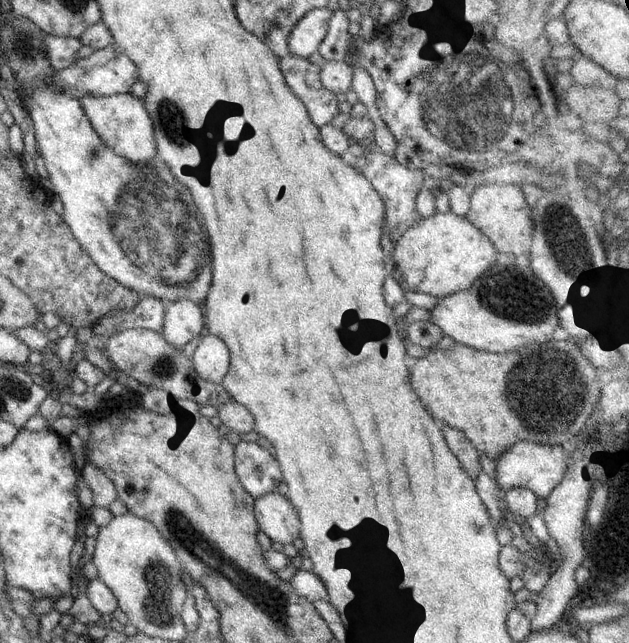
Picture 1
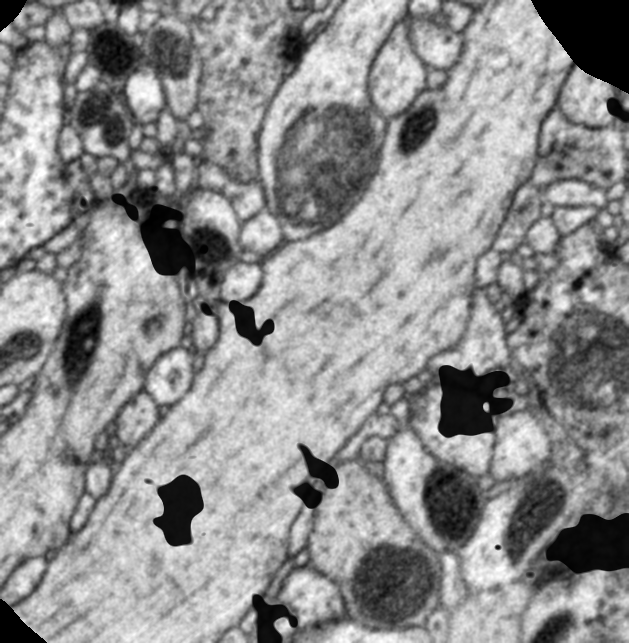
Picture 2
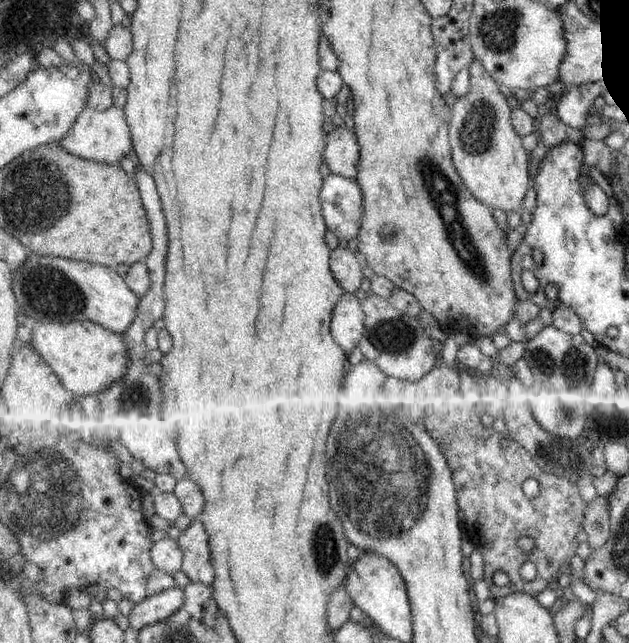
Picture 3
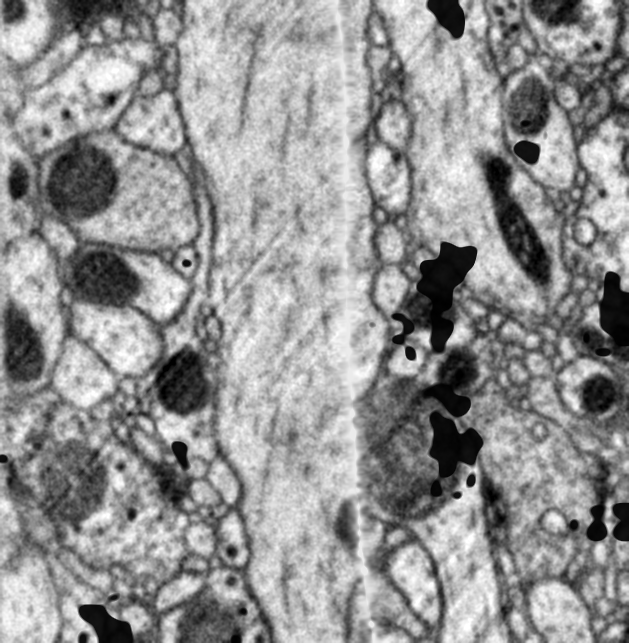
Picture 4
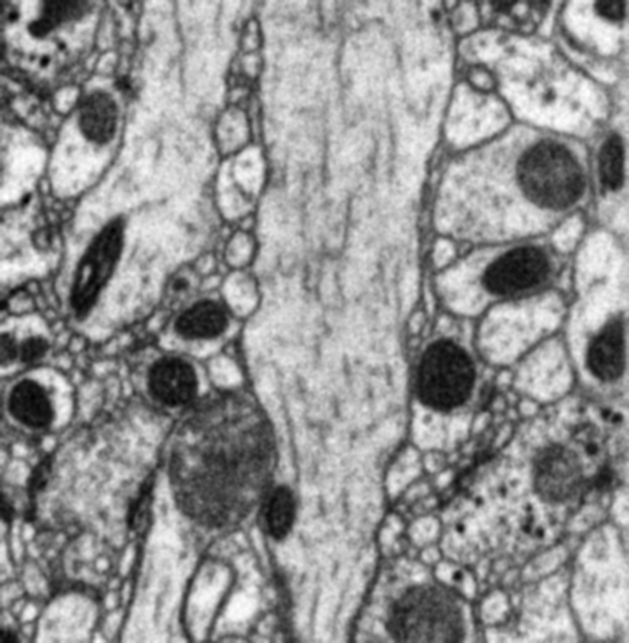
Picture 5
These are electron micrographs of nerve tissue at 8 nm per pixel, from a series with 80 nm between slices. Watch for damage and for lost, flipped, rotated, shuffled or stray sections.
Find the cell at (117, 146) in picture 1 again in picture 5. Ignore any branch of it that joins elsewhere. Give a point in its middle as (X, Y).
(211, 580)

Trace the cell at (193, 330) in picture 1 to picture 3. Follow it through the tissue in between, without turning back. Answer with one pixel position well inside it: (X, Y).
(366, 382)

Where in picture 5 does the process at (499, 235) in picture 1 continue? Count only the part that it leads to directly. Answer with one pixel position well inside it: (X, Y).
(543, 373)

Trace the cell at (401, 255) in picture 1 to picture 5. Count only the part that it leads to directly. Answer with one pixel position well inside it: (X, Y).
(505, 331)

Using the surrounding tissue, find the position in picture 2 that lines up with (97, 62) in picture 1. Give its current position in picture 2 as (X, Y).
(431, 27)

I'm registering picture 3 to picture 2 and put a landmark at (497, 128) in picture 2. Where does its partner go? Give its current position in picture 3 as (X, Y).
(268, 608)

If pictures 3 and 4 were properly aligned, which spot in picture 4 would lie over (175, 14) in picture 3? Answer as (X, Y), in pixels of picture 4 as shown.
(228, 0)

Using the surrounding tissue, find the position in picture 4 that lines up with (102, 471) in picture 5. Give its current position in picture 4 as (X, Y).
(525, 464)

